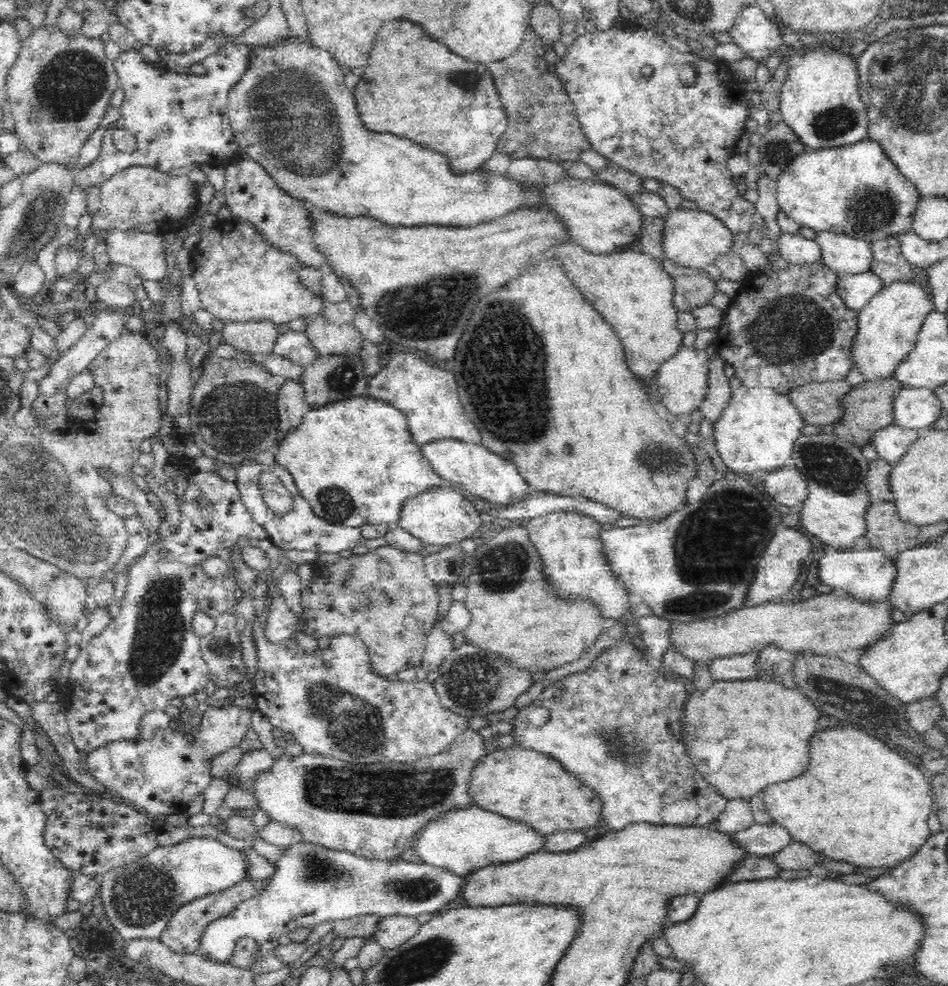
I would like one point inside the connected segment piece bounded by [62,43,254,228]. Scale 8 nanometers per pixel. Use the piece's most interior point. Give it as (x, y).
(180, 120)

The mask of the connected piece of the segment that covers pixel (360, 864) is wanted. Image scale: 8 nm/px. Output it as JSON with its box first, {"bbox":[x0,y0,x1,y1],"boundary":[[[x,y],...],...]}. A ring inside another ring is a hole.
{"bbox":[202,844,466,962],"boundary":[[[300,844],[289,849],[289,856],[276,862],[278,870],[274,876],[270,877],[272,886],[262,892],[258,898],[252,898],[239,906],[232,915],[213,923],[204,936],[202,949],[210,955],[214,955],[216,962],[225,962],[229,954],[233,951],[239,938],[244,935],[256,937],[260,943],[260,956],[273,952],[278,946],[277,939],[281,934],[287,934],[295,926],[310,926],[310,924],[320,924],[326,920],[340,920],[353,918],[364,914],[378,914],[386,917],[417,917],[424,913],[440,914],[442,908],[448,904],[454,904],[462,898],[464,886],[466,886],[466,876],[454,874],[445,868],[434,865],[418,865],[416,863],[398,860],[398,862],[388,862],[387,860],[366,860],[349,853],[338,853],[324,849],[322,846],[310,844]]]}

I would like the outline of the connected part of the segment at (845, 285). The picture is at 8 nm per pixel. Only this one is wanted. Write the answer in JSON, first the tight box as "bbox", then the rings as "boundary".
{"bbox":[838,271,887,312],"boundary":[[[874,271],[842,275],[838,285],[847,306],[857,312],[867,308],[871,300],[880,294],[880,290],[887,287],[884,279]]]}

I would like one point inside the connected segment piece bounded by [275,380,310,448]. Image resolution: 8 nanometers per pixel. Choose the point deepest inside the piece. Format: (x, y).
(292, 407)

